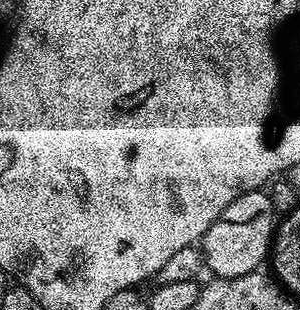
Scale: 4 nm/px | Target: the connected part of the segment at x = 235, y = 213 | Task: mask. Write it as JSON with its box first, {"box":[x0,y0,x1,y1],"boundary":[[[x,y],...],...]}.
{"box":[199,191,274,278],"boundary":[[[265,191],[239,195],[239,199],[235,199],[231,203],[231,207],[227,207],[227,211],[223,211],[220,219],[207,230],[199,242],[199,248],[204,257],[204,268],[209,273],[210,271],[213,272],[210,274],[214,278],[238,277],[239,275],[258,272],[262,268],[261,264],[264,261],[266,264],[267,258],[270,256],[271,246],[274,241],[274,232],[273,201],[265,194]]]}

